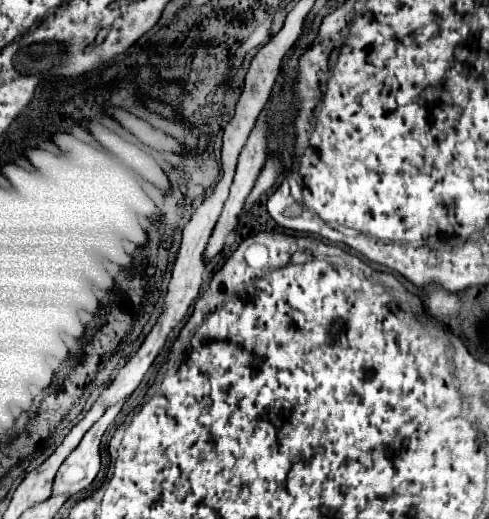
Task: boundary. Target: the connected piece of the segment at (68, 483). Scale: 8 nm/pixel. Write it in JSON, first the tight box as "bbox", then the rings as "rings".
{"bbox":[54,402,124,494],"rings":[[[124,402],[106,410],[106,414],[84,434],[78,448],[60,466],[54,480],[54,494],[76,494],[92,484],[100,470],[100,438],[108,424],[116,418]]]}

